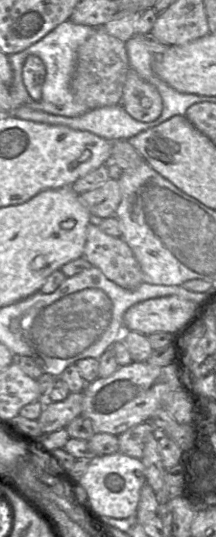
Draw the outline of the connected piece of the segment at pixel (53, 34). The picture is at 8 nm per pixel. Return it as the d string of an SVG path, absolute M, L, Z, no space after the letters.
M68 19L26 49L27 55L21 59L21 71L29 55L38 56L46 68L41 99L39 101L31 99L26 106L34 110L64 117L77 117L91 110L75 99L70 88L70 82L76 66L77 50L93 34L95 28L97 27L76 24Z

